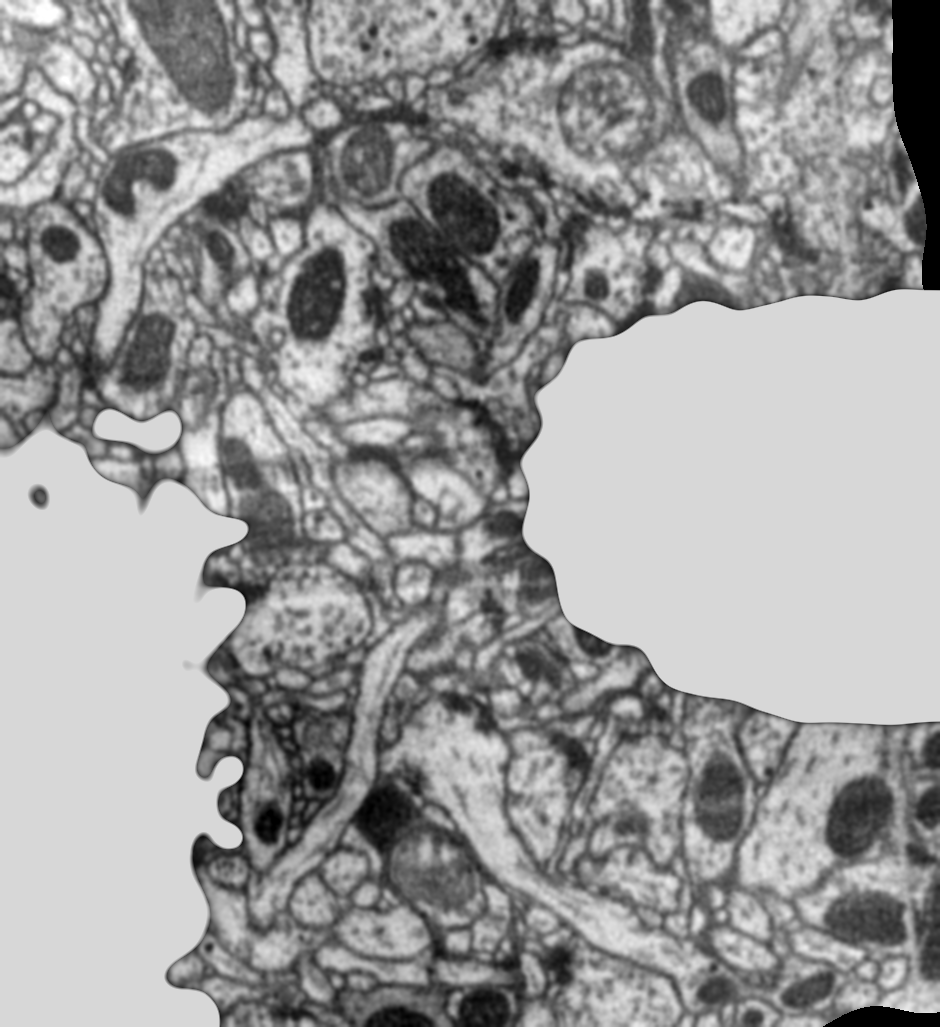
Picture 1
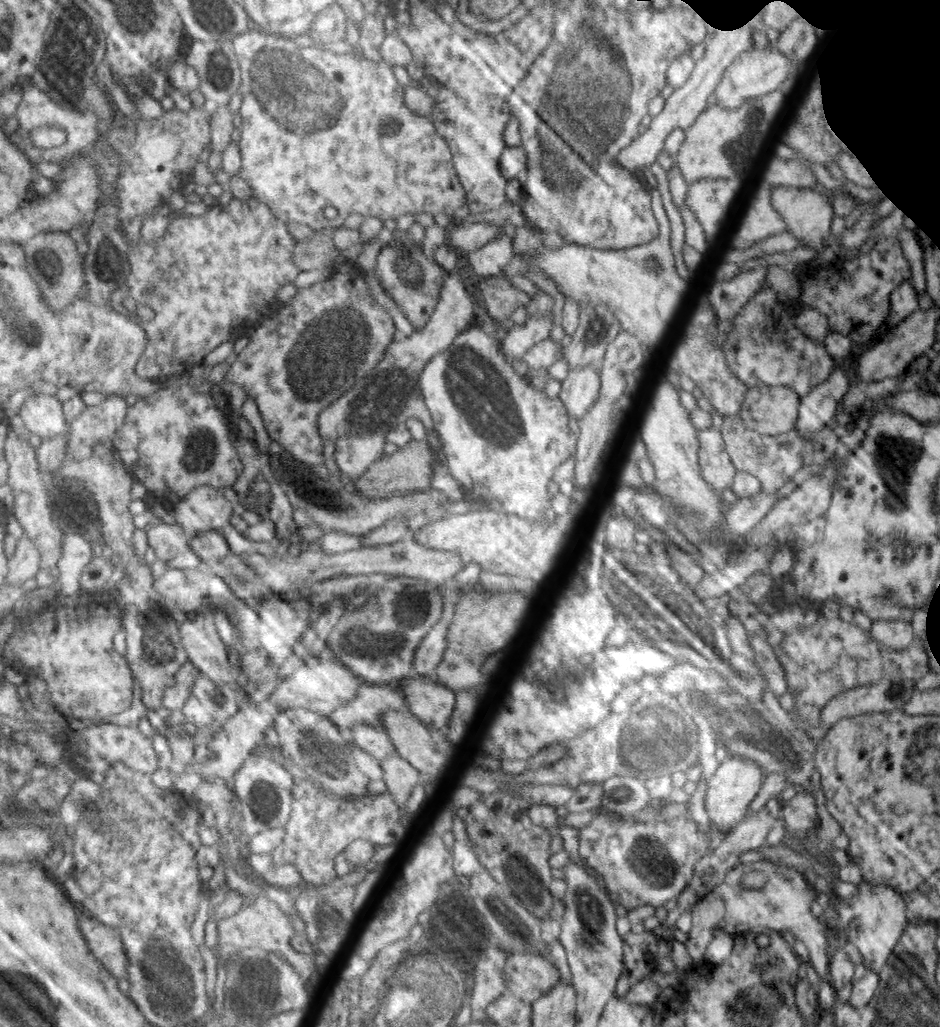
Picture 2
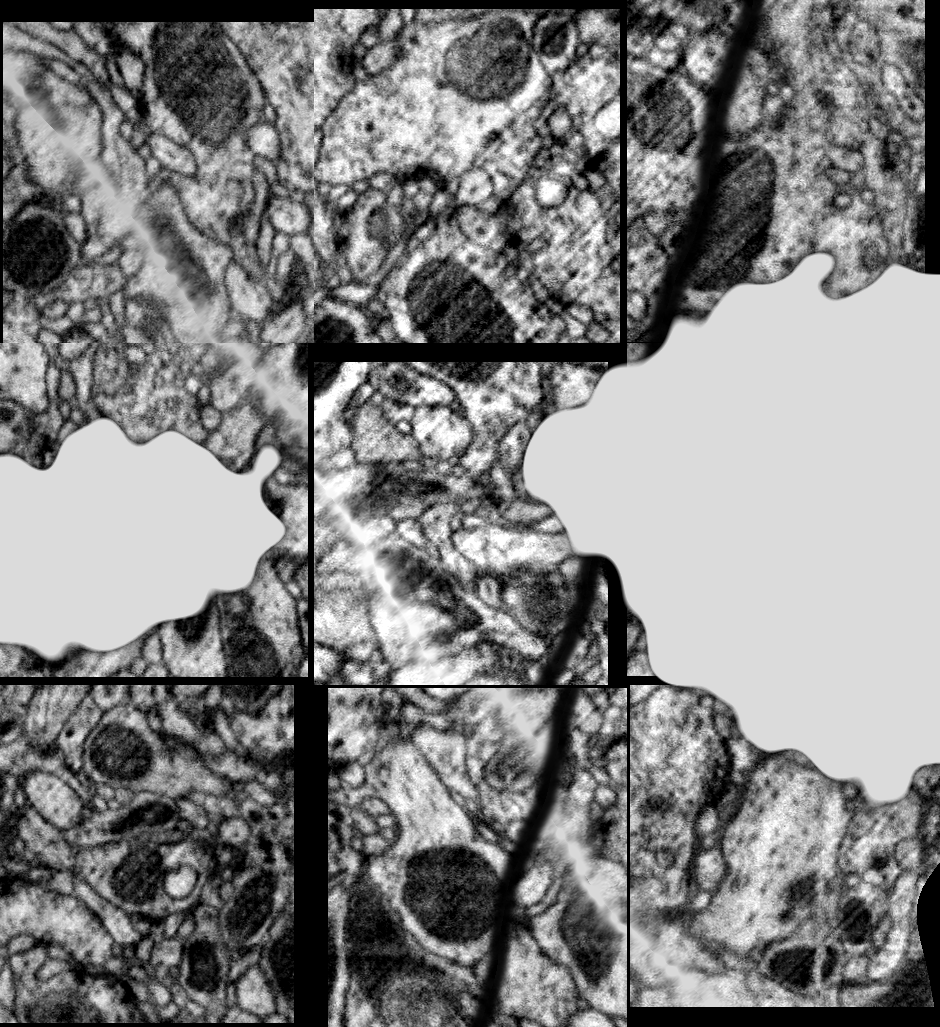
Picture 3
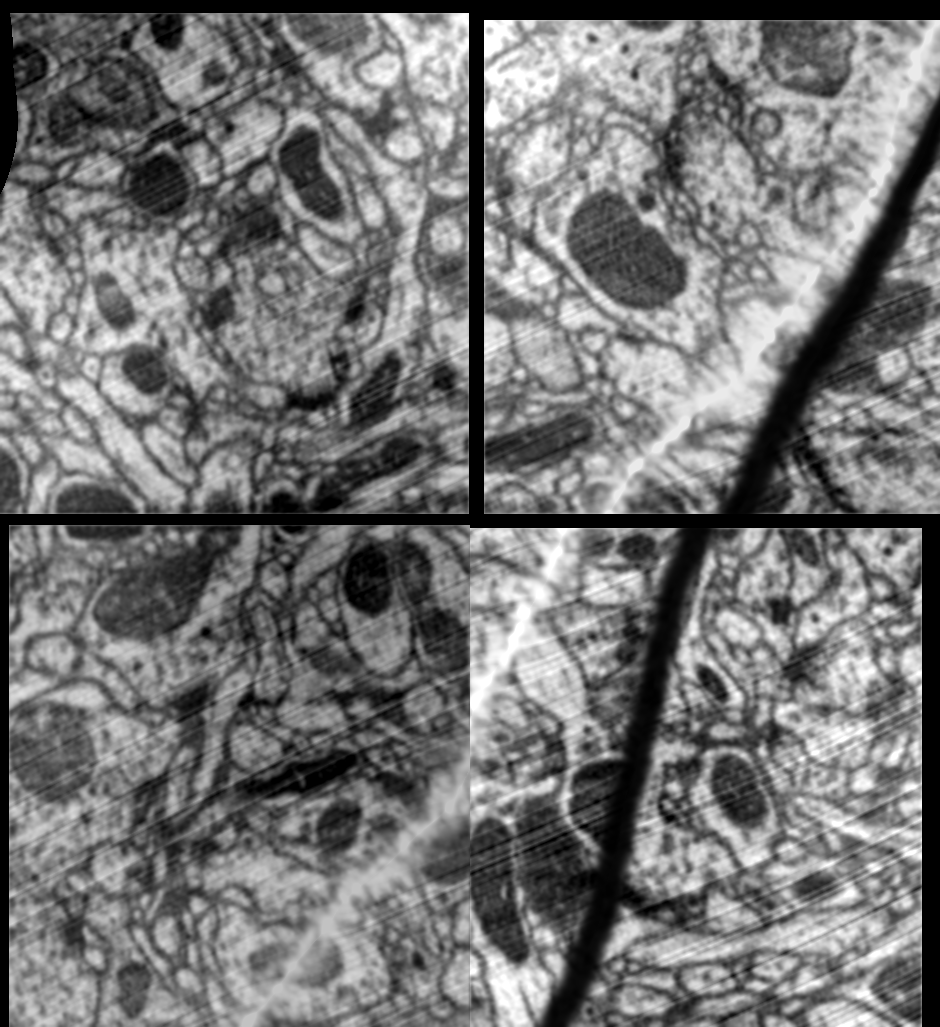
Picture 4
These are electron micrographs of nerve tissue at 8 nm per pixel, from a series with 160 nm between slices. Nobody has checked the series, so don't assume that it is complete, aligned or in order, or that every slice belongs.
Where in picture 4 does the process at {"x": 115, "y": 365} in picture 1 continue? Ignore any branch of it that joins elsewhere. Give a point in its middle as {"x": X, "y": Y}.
{"x": 290, "y": 342}

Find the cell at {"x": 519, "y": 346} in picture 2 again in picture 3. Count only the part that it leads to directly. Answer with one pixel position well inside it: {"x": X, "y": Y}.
{"x": 250, "y": 298}

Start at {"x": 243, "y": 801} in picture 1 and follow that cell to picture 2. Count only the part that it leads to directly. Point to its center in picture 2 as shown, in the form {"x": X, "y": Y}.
{"x": 594, "y": 949}

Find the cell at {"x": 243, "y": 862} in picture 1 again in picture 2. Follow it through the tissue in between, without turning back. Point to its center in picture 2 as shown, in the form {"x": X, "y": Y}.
{"x": 639, "y": 949}

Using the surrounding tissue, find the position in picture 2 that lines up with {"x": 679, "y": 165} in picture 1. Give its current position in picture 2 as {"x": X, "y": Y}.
{"x": 93, "y": 343}

